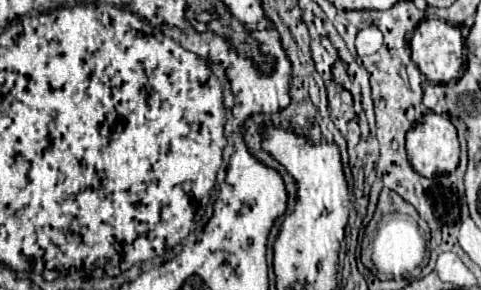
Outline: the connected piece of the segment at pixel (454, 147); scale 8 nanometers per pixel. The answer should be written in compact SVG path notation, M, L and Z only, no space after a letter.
M426 113L420 123L416 123L408 133L406 133L406 151L408 151L408 161L418 171L422 177L434 177L434 175L444 175L456 169L458 157L460 157L460 145L456 137L456 127L450 123L450 119L444 119L438 113Z

